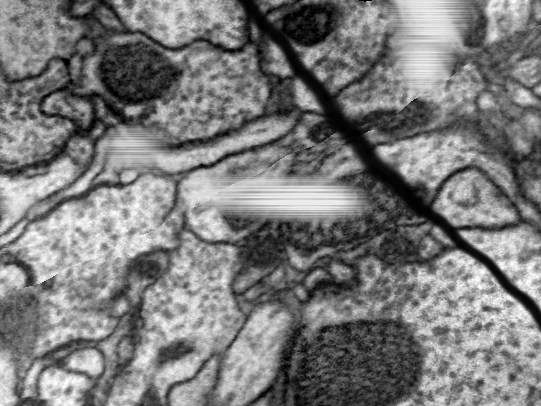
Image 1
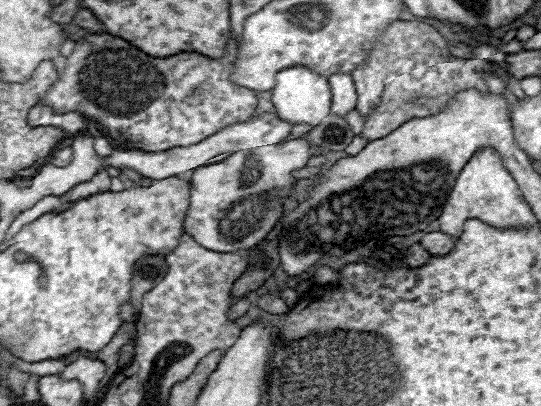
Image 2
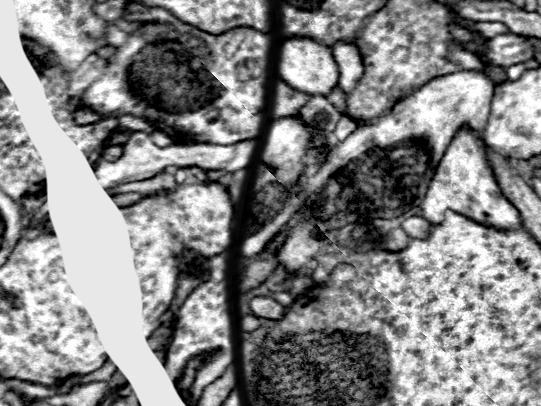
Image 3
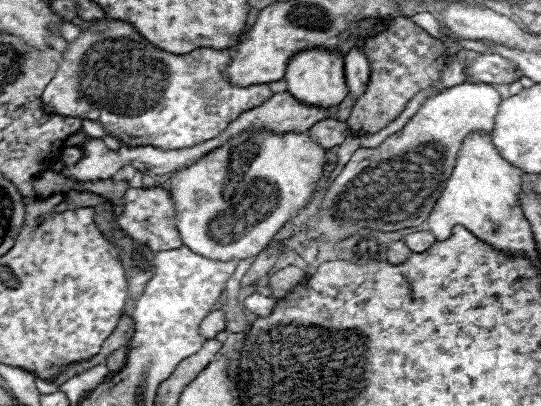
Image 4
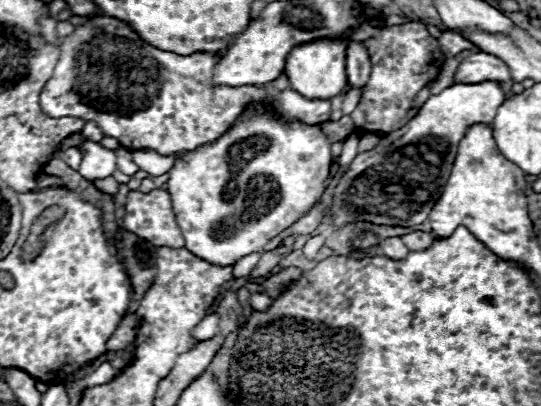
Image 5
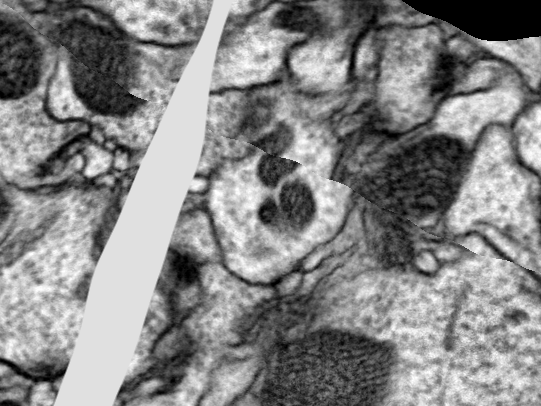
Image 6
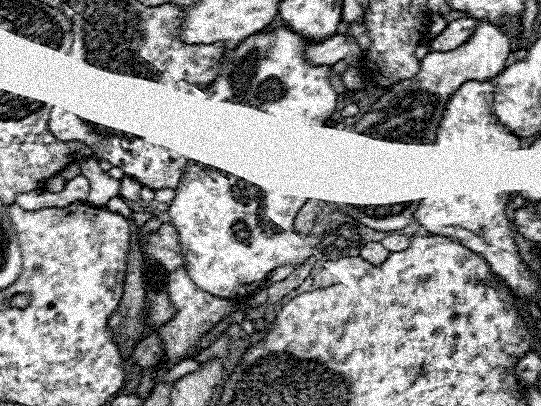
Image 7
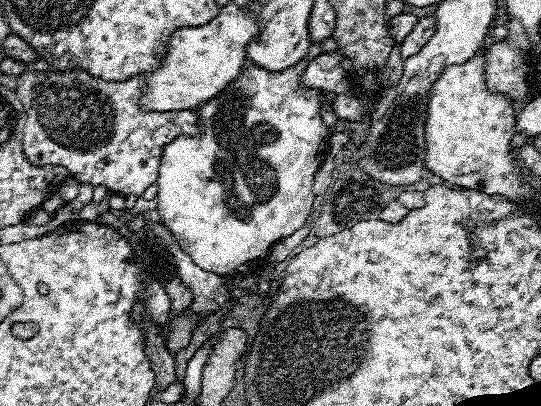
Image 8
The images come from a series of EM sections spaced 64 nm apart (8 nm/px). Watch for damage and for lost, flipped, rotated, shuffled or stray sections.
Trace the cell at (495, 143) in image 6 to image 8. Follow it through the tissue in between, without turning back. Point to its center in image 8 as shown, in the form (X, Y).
(469, 130)

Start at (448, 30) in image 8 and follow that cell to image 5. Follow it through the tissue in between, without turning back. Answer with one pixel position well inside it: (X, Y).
(398, 184)

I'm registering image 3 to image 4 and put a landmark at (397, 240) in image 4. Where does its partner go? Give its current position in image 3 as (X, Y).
(393, 223)

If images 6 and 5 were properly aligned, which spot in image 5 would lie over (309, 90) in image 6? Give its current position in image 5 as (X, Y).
(307, 89)

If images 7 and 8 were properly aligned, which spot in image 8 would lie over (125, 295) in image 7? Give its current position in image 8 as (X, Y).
(136, 296)

